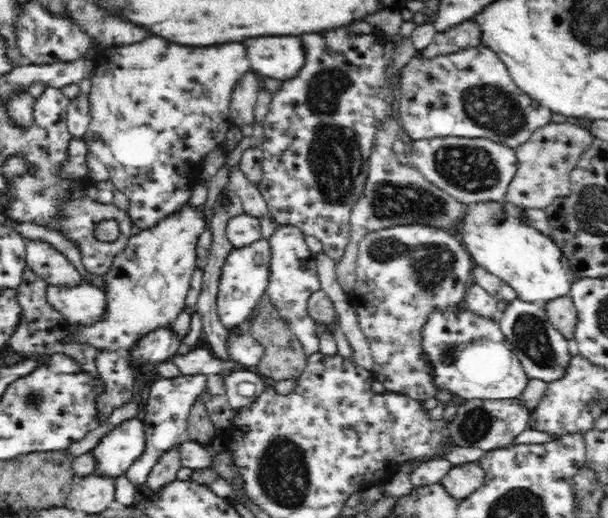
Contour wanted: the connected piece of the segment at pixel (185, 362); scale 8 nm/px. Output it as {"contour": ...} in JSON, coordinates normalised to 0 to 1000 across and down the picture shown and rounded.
{"contour":[[[322,670],[301,674],[276,697],[288,701],[299,714],[299,724],[336,722],[342,726],[357,724],[365,712],[375,712],[380,718],[401,712],[383,693],[372,701],[359,701],[340,674]]]}

